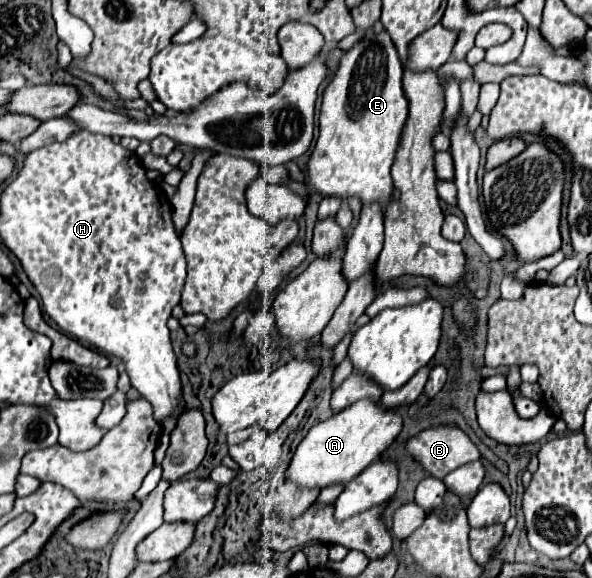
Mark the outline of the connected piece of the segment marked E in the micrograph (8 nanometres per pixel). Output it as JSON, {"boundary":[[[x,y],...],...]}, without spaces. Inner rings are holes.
{"boundary":[[[367,30],[363,38],[341,56],[339,66],[323,92],[323,106],[319,118],[321,132],[317,146],[309,158],[309,178],[311,184],[317,188],[317,192],[321,192],[323,196],[337,194],[343,200],[347,196],[357,194],[363,200],[363,204],[371,204],[371,202],[381,202],[383,206],[389,204],[391,196],[395,194],[389,170],[395,160],[399,136],[407,118],[407,98],[403,96],[401,78],[403,78],[403,66],[385,30],[381,30],[379,34]]]}

